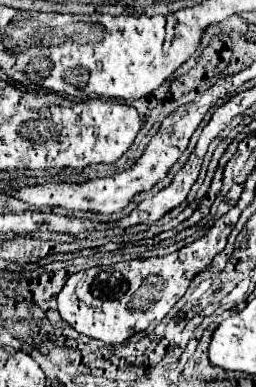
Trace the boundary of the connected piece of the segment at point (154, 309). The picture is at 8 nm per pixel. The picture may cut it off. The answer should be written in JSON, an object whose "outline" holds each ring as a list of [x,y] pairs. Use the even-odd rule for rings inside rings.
{"outline":[[[235,215],[219,217],[203,237],[165,257],[121,261],[109,267],[99,265],[69,275],[57,297],[61,317],[81,335],[105,341],[109,345],[123,343],[131,335],[145,331],[169,313],[169,309],[185,295],[191,279],[201,273],[219,251],[223,251],[237,219],[239,217]]]}

